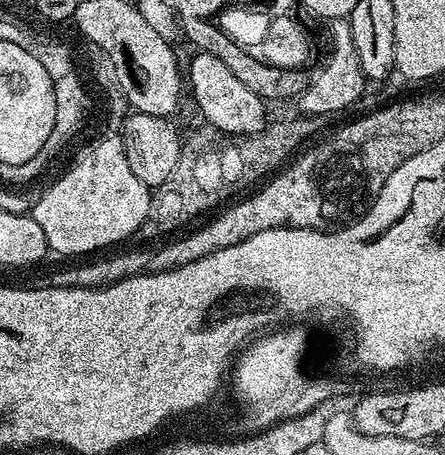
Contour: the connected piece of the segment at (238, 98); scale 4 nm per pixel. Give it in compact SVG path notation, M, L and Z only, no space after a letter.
M200 51L192 59L192 64L186 67L186 79L192 82L192 95L204 114L203 122L225 131L228 135L259 135L266 126L264 119L265 100L259 99L218 57L209 51Z

